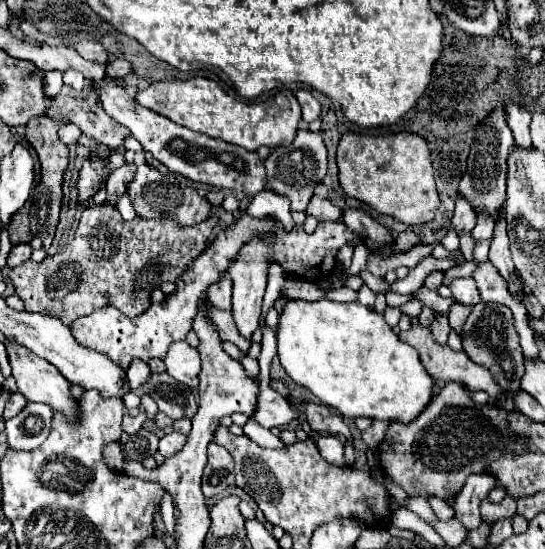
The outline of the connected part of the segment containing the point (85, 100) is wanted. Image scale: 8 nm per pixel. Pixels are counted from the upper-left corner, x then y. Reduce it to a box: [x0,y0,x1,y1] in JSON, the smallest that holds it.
[48,85,130,151]

